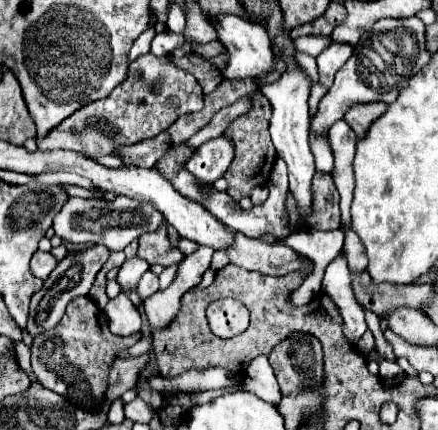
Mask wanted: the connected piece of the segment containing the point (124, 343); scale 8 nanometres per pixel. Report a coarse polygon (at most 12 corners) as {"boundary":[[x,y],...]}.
{"boundary":[[90,297],[34,339],[32,373],[94,411],[140,333],[118,337]]}

